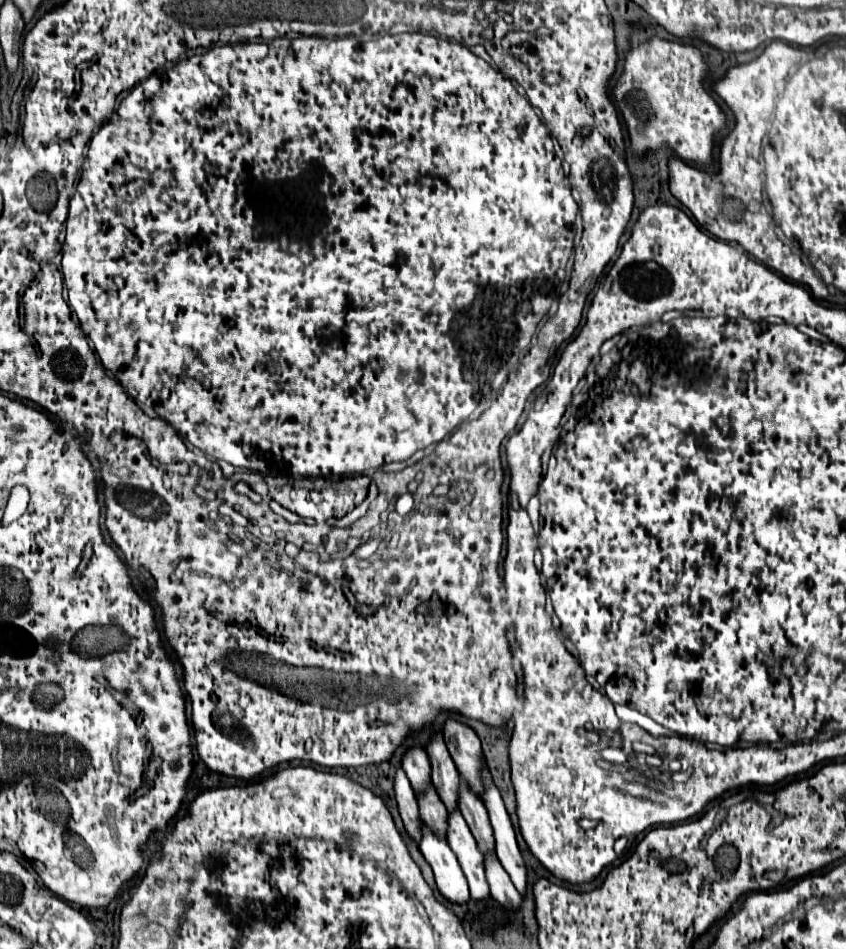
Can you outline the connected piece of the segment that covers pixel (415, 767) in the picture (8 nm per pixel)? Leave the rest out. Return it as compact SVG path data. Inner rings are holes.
M415 747L405 753L403 771L407 773L407 779L409 779L415 795L423 793L423 789L427 789L427 785L431 785L431 763L423 749Z

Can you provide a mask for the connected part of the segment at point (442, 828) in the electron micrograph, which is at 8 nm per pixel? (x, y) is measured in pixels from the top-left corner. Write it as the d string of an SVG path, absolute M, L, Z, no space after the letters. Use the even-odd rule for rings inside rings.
M429 787L429 791L425 795L417 797L419 801L419 811L421 811L421 819L427 821L427 825L431 825L431 829L435 829L435 833L447 833L447 809L443 805L443 801L439 799L439 795L435 793L433 787Z

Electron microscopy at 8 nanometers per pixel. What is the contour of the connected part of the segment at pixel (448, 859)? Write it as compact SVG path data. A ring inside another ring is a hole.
M423 825L423 837L421 837L419 849L435 873L439 893L449 903L465 905L469 901L469 885L447 841L441 837L435 837L433 831L427 825Z

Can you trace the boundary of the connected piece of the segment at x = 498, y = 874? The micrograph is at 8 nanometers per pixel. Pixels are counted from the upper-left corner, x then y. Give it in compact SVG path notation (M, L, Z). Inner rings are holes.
M485 855L485 873L491 887L491 897L509 911L519 911L521 907L521 895L511 885L511 879L507 877L507 871L499 865L499 859L495 855Z

